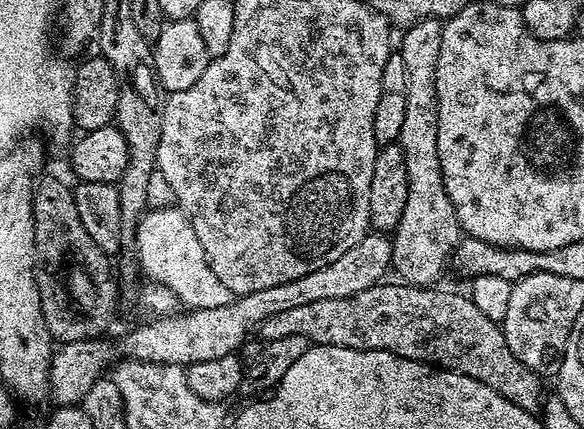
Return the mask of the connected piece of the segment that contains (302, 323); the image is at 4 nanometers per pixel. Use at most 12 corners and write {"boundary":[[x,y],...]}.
{"boundary":[[370,286],[260,324],[264,343],[388,350],[535,412],[540,375],[466,294]]}

